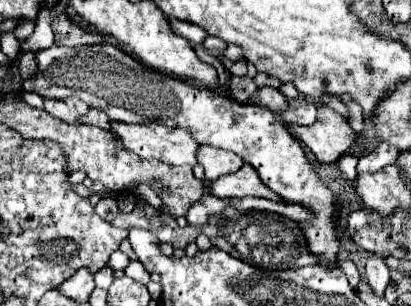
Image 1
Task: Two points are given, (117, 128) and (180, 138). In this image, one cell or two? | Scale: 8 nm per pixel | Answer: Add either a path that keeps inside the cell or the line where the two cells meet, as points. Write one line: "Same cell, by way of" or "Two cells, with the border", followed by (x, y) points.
Same cell, by way of (124, 131)

